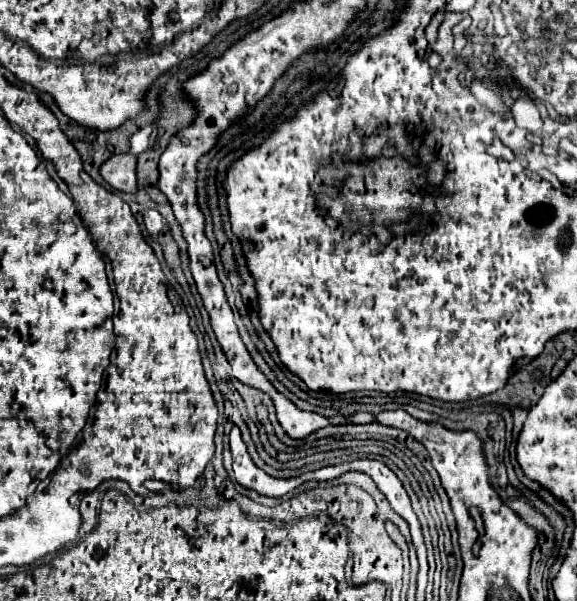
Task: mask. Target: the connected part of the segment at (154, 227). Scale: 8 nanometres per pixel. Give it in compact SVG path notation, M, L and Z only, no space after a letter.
M145 210L143 212L143 224L151 236L157 236L163 228L163 216L157 210Z

